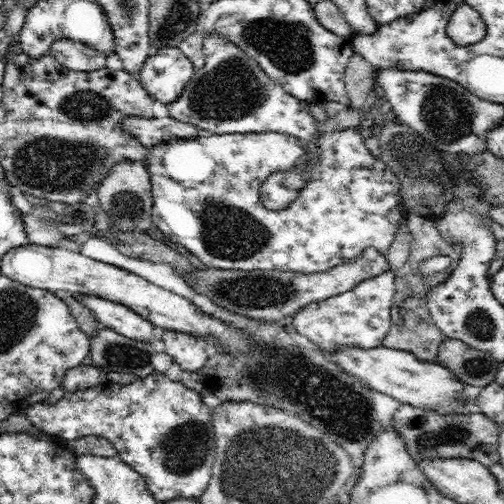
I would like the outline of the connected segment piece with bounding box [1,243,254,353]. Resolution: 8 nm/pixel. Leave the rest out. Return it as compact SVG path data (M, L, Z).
M26 244L7 251L1 260L1 272L6 277L16 280L25 286L44 289L55 293L56 290L67 290L73 294L96 296L126 306L140 316L164 330L176 330L191 336L205 338L212 336L228 353L247 353L254 344L244 333L230 327L229 323L216 319L214 316L198 312L190 300L152 284L132 272L122 270L105 262L94 260L79 252L64 248Z

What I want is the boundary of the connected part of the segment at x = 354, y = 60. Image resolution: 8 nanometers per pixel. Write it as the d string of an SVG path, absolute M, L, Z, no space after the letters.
M354 53L345 70L345 89L349 98L347 107L361 110L373 97L374 67L363 56Z

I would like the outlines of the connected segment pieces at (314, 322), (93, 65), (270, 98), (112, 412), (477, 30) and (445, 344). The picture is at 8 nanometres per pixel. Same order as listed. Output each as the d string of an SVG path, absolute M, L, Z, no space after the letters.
M388 270L360 282L353 290L304 306L293 314L292 324L298 334L305 336L322 351L334 353L342 346L370 350L383 345L391 328L391 310L395 294L395 271Z
M62 38L52 43L49 53L62 66L72 71L92 72L106 67L107 56L104 51L94 49L80 41Z
M212 32L203 35L203 51L205 66L195 69L183 93L167 105L170 117L212 135L276 131L294 135L305 144L314 144L314 140L321 136L308 103L289 95L241 48Z
M152 372L137 377L130 384L105 381L102 385L92 386L86 390L65 392L63 396L56 404L37 403L25 411L36 429L65 441L88 435L108 439L120 458L146 479L148 489L159 503L179 498L199 499L207 489L217 455L210 408L202 402L198 392L187 387L181 380L172 381L164 374Z
M458 3L445 26L447 38L458 46L480 42L485 37L486 25L474 8L466 3Z
M446 337L440 344L437 363L450 369L463 383L484 388L494 382L501 362L490 353Z

